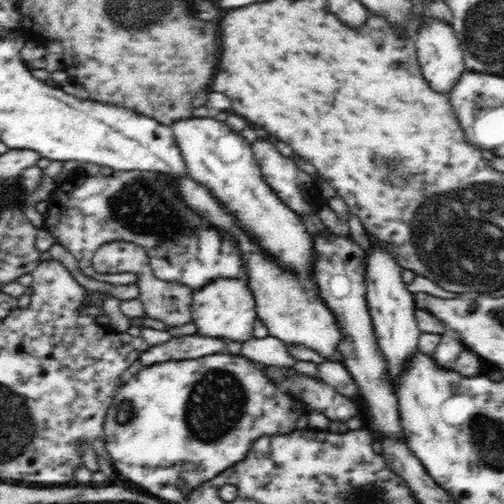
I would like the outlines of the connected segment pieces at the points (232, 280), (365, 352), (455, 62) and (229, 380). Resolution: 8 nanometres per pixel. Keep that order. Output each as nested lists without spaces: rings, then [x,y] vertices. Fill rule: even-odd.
[[[220,276],[193,291],[191,309],[191,322],[196,325],[198,335],[238,342],[244,342],[254,337],[252,324],[257,318],[255,301],[249,286],[238,277]]]
[[[312,234],[312,238],[314,238],[314,272],[313,276],[315,281],[318,284],[319,294],[321,298],[328,304],[328,307],[332,308],[332,312],[335,312],[336,319],[339,320],[340,330],[348,336],[348,342],[344,342],[346,338],[343,339],[343,343],[340,344],[340,353],[344,356],[344,360],[342,360],[342,364],[348,369],[348,372],[352,375],[352,378],[356,381],[358,385],[359,392],[361,396],[366,400],[366,408],[368,408],[368,414],[370,414],[370,418],[367,418],[367,424],[371,427],[372,430],[376,430],[380,432],[383,436],[390,436],[392,439],[402,440],[404,441],[404,428],[402,424],[402,420],[400,420],[400,411],[399,411],[399,400],[397,397],[397,393],[395,392],[395,388],[392,387],[392,382],[388,379],[388,360],[384,357],[384,352],[380,351],[379,341],[376,340],[376,331],[374,328],[374,324],[372,324],[372,317],[370,316],[370,311],[367,303],[367,287],[365,286],[365,259],[363,258],[363,251],[360,246],[354,239],[349,236],[334,236],[334,234]]]
[[[429,13],[422,17],[422,21],[424,21],[424,26],[417,31],[415,36],[418,63],[421,66],[421,71],[426,82],[432,82],[432,88],[440,91],[442,95],[449,96],[449,90],[452,88],[452,84],[459,79],[465,68],[458,37],[456,37],[451,24],[439,22]]]
[[[219,350],[196,359],[161,361],[130,376],[116,390],[116,396],[106,412],[105,444],[112,462],[116,464],[114,468],[124,478],[138,486],[142,480],[142,486],[154,496],[178,502],[194,492],[204,480],[216,476],[220,468],[236,464],[236,460],[248,452],[252,442],[260,438],[260,432],[292,432],[292,428],[296,428],[296,420],[303,413],[306,413],[304,403],[284,394],[274,381],[268,380],[260,366],[252,364],[244,356],[240,357],[240,354],[224,354]],[[184,462],[196,464],[196,468],[190,472],[178,472]]]

